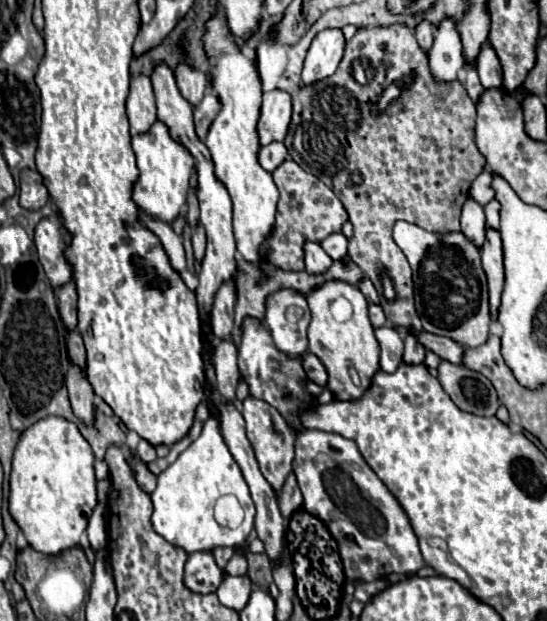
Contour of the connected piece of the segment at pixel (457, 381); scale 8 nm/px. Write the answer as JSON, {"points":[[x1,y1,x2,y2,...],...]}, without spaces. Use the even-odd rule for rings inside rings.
{"points":[[441,361,439,381,459,409,485,417,495,415,499,399,489,379,485,379,481,373,473,373,463,365]]}

